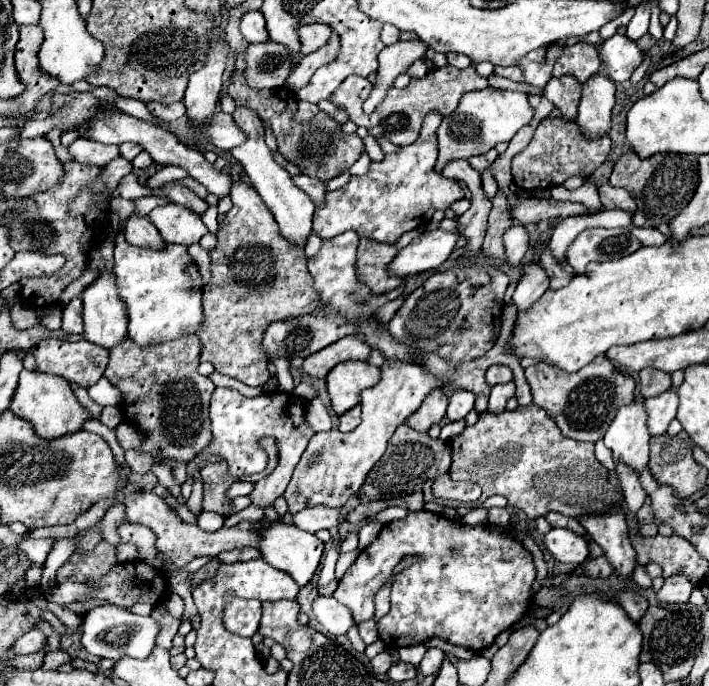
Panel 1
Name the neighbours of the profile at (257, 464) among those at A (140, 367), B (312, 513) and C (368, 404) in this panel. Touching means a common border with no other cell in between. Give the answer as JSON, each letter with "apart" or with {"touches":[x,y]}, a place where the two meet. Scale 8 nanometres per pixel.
{"A":{"touches":[210,421]},"B":"apart","C":{"touches":[297,463]}}

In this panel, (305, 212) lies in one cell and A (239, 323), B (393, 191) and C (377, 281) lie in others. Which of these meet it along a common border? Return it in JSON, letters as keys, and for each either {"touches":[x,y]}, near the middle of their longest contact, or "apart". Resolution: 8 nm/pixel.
{"A":{"touches":[274,218]},"B":{"touches":[312,219]},"C":"apart"}

